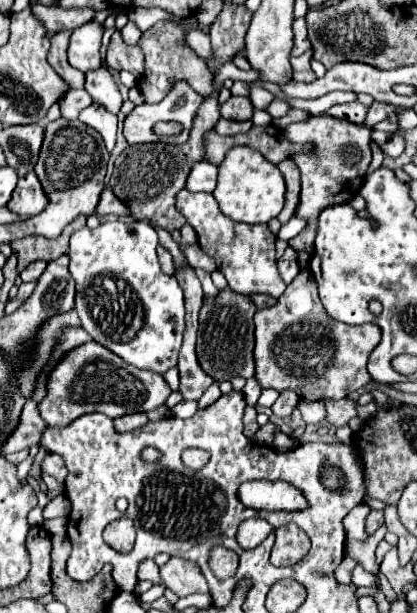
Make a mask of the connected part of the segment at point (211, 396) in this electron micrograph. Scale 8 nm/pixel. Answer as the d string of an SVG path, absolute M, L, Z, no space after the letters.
M213 383L205 393L203 393L203 397L199 399L199 407L203 409L203 407L207 407L207 405L211 405L211 403L215 403L217 399L221 397L221 391L219 391L219 385L217 383Z

